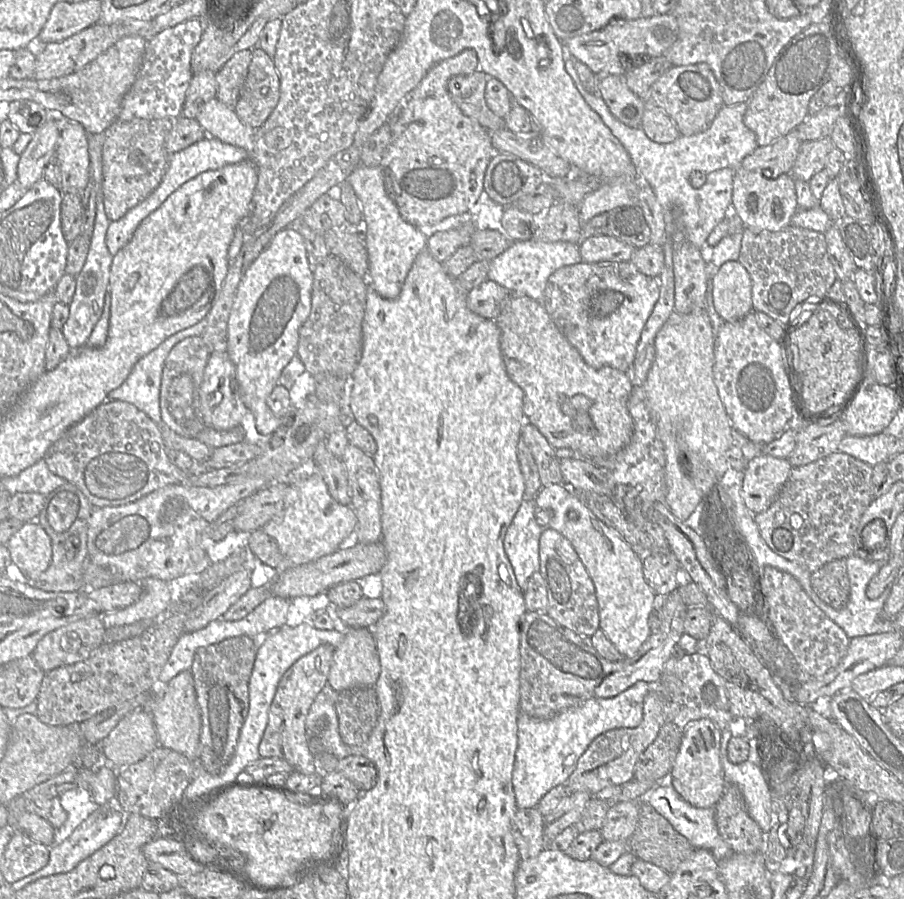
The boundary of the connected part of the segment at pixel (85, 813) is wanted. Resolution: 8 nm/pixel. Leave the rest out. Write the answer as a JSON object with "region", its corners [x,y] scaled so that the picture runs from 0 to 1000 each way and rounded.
{"region":[[[91,875],[71,881],[65,889],[74,904],[74,910],[65,922],[61,922],[61,938],[69,937],[76,931],[86,918],[110,899],[100,882]]]}

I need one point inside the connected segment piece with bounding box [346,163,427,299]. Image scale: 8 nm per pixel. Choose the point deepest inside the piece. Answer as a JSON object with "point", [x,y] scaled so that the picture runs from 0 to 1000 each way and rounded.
{"point":[434,271]}

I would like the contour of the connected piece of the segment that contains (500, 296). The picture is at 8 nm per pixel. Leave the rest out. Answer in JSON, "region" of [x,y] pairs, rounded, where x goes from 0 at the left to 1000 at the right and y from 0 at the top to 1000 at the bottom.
{"region":[[[538,310],[518,325],[517,341],[532,353],[548,356],[565,327],[559,319]]]}

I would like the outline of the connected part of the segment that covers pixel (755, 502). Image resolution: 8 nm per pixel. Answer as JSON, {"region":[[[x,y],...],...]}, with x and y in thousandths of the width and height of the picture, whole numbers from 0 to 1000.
{"region":[[[847,505],[825,513],[819,545],[824,563],[833,571],[846,568],[869,536],[875,522],[871,509]]]}

